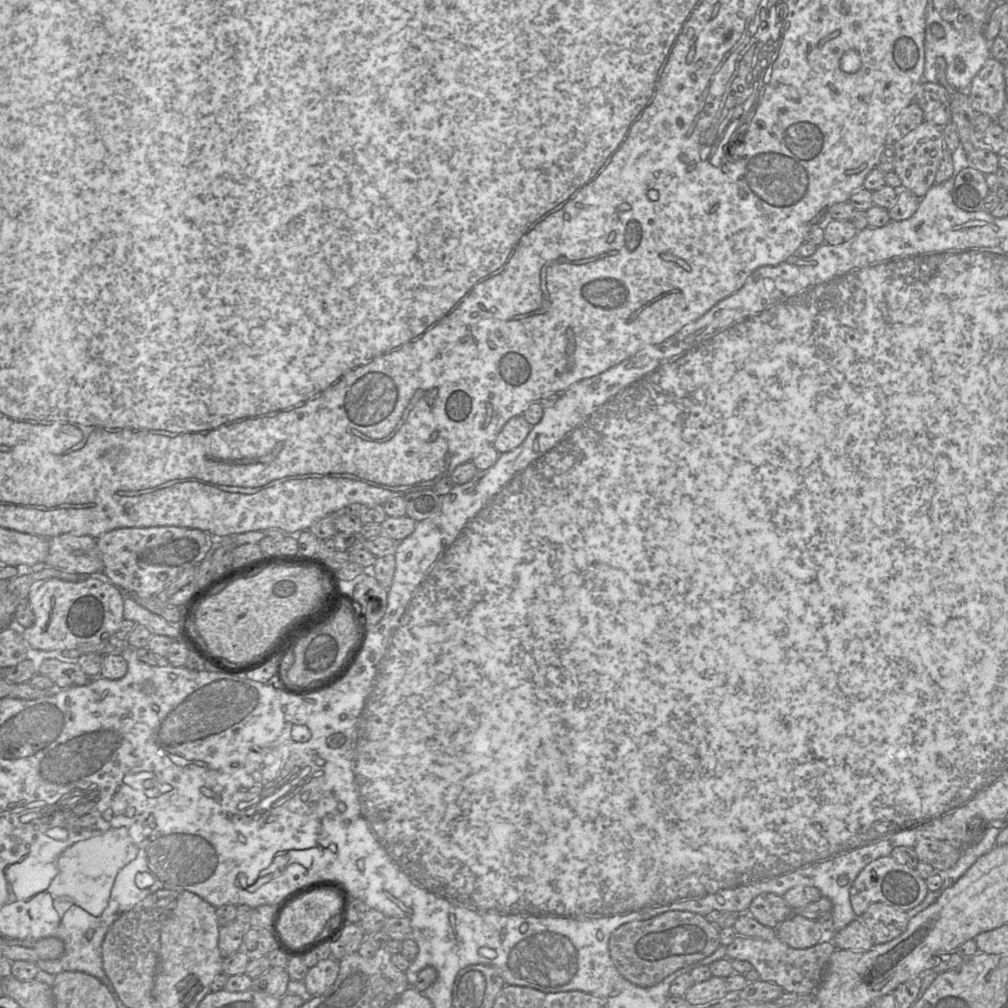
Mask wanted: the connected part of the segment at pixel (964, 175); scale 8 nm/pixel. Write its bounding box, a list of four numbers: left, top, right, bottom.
[952,166,988,212]

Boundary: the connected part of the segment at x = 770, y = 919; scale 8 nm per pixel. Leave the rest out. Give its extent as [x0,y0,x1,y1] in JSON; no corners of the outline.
[746,893,794,929]

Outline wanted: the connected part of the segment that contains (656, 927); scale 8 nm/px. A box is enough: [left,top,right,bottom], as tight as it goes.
[609,911,721,987]

